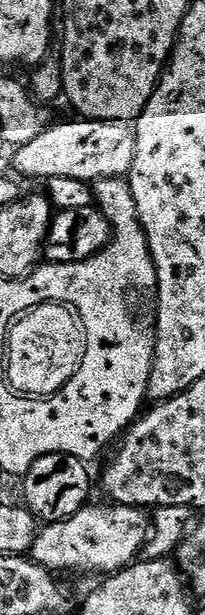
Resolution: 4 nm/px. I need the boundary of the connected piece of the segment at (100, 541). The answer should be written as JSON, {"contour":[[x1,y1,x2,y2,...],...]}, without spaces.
{"contour":[[125,506,110,508,81,508,72,518,55,524,46,524,35,535,28,556,41,568,61,573,61,568,87,568,90,572,113,574,130,567,139,559,138,551,146,544,146,531,152,528,152,520,143,509]]}

